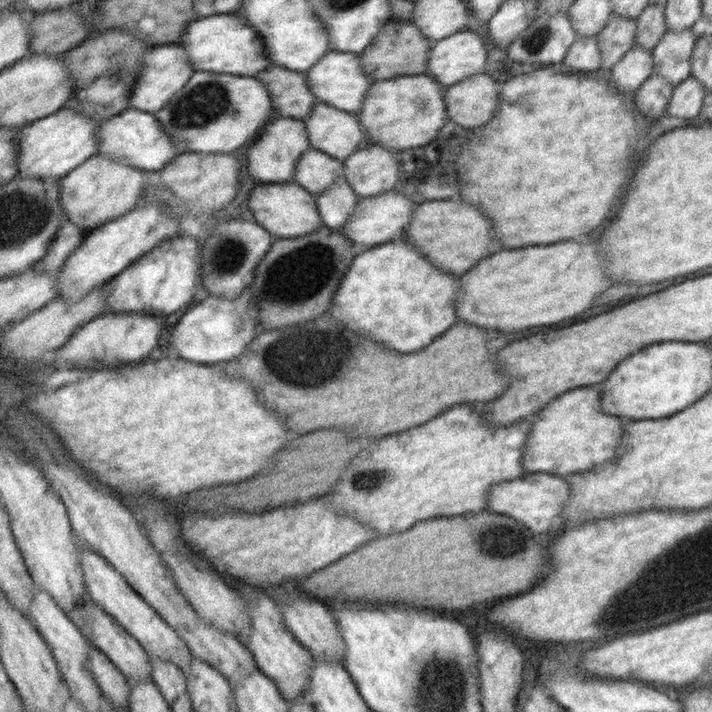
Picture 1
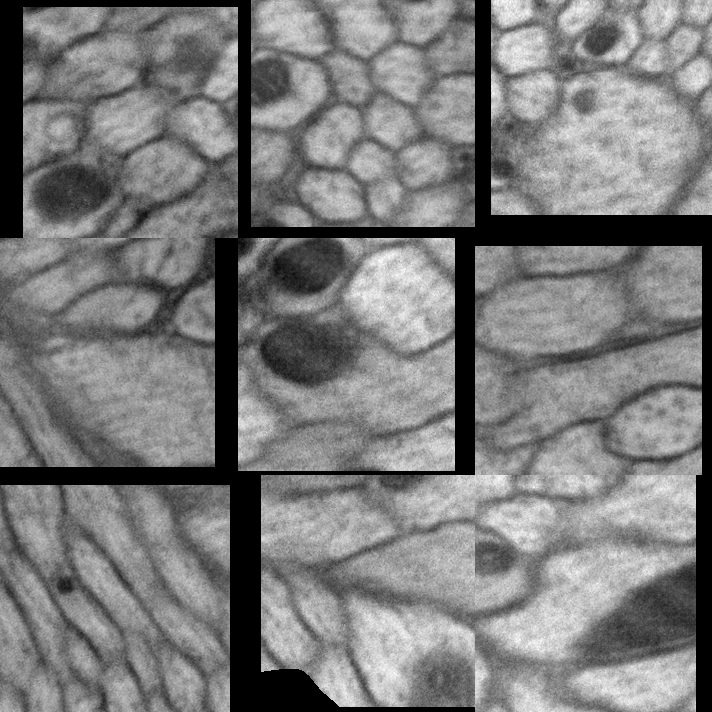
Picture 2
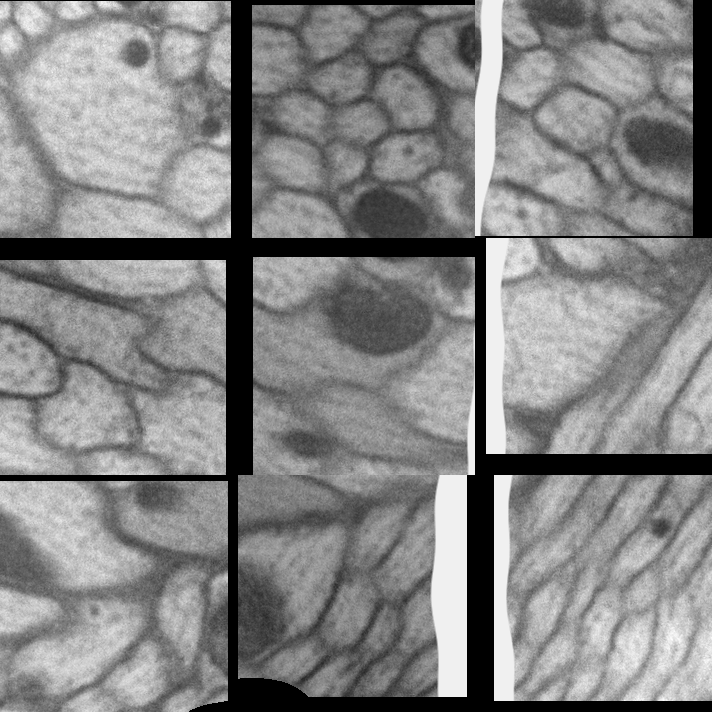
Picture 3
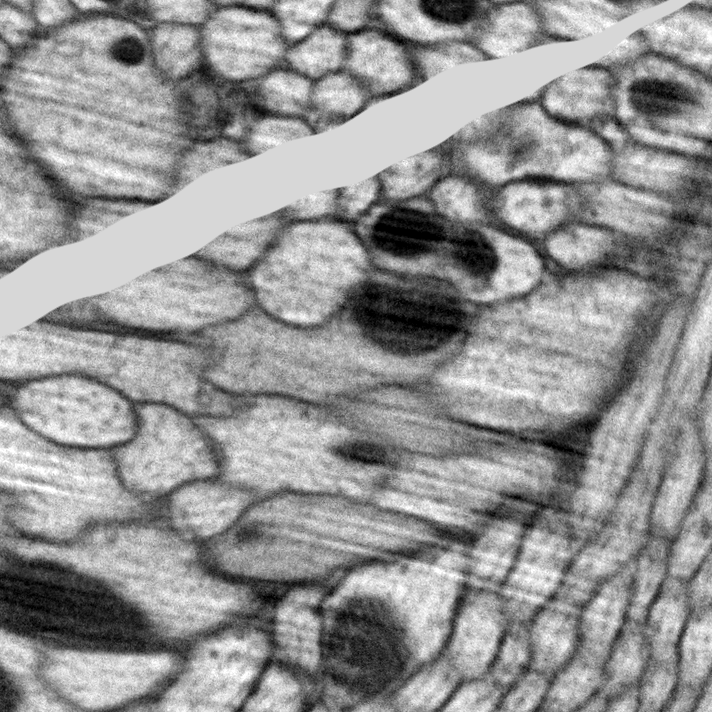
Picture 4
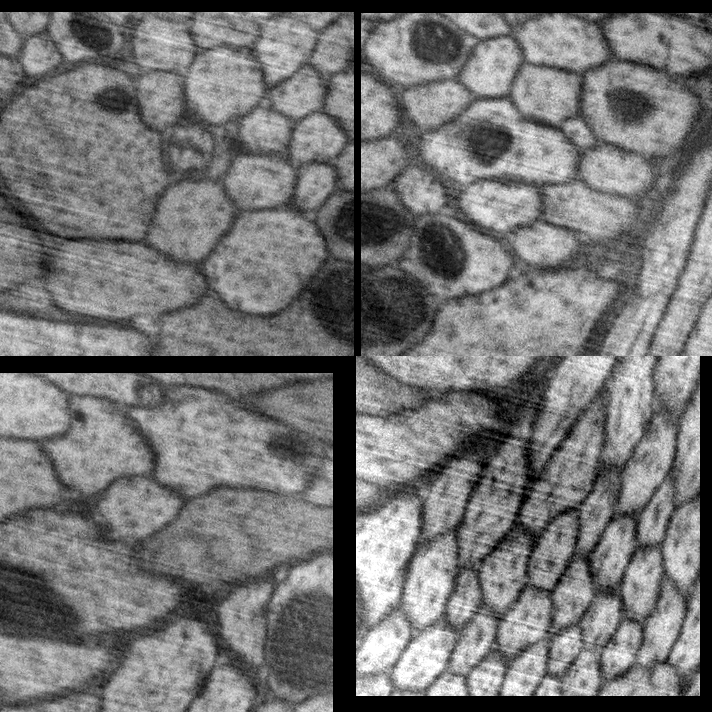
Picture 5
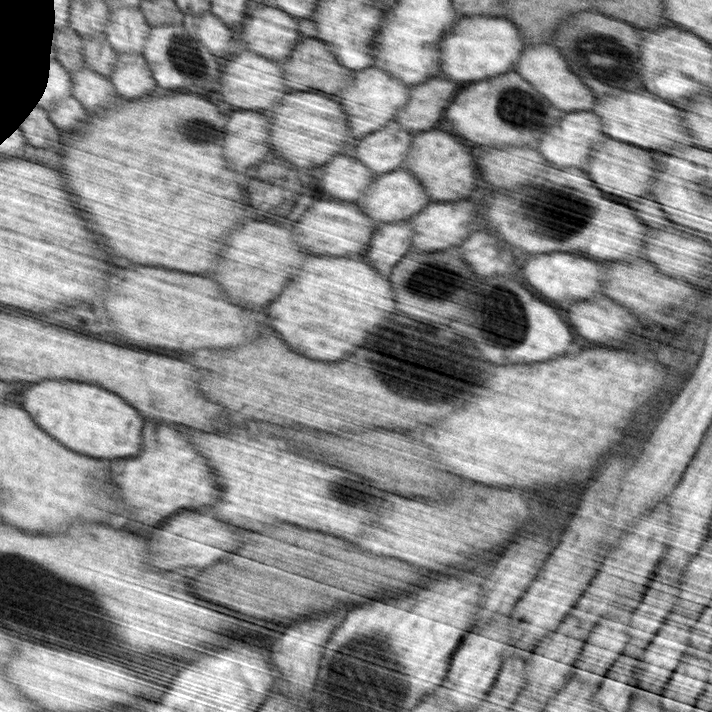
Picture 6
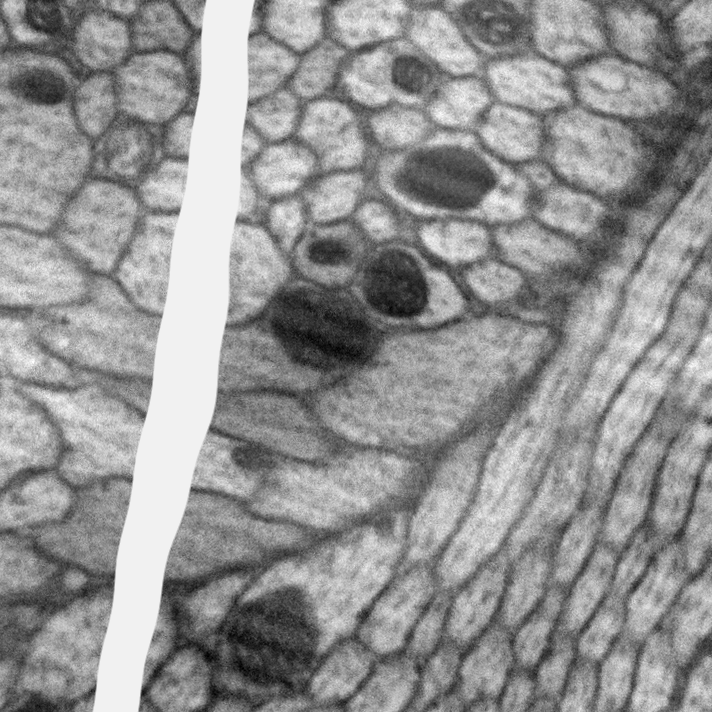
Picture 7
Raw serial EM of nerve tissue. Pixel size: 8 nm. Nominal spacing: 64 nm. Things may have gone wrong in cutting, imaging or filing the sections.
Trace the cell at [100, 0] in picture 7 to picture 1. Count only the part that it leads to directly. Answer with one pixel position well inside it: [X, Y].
[436, 14]

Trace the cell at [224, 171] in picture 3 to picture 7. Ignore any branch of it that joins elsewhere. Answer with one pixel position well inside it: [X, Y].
[98, 223]

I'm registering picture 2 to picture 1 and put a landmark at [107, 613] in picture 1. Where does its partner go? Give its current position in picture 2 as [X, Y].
[92, 600]

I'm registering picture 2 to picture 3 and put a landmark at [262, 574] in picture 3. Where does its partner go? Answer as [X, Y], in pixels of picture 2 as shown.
[423, 644]

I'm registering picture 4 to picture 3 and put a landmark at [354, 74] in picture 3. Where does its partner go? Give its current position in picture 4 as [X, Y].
[333, 46]

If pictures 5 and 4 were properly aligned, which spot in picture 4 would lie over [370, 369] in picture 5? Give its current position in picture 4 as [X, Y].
[420, 406]

